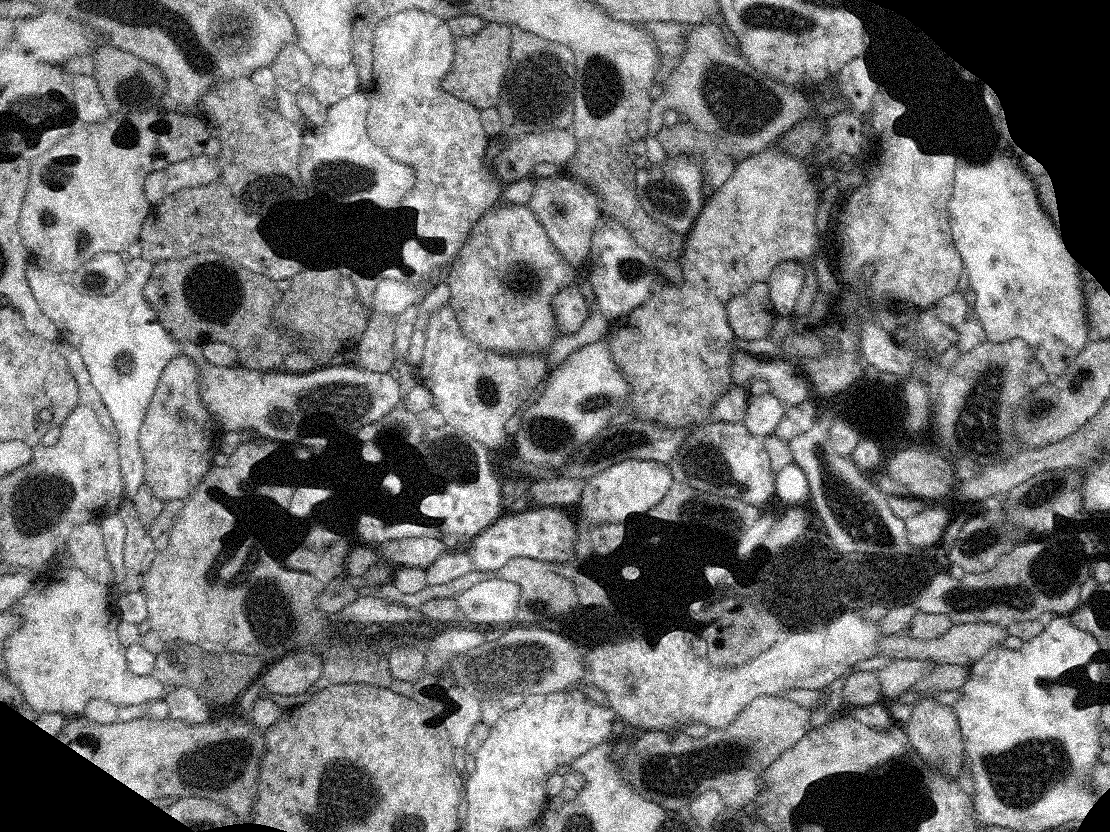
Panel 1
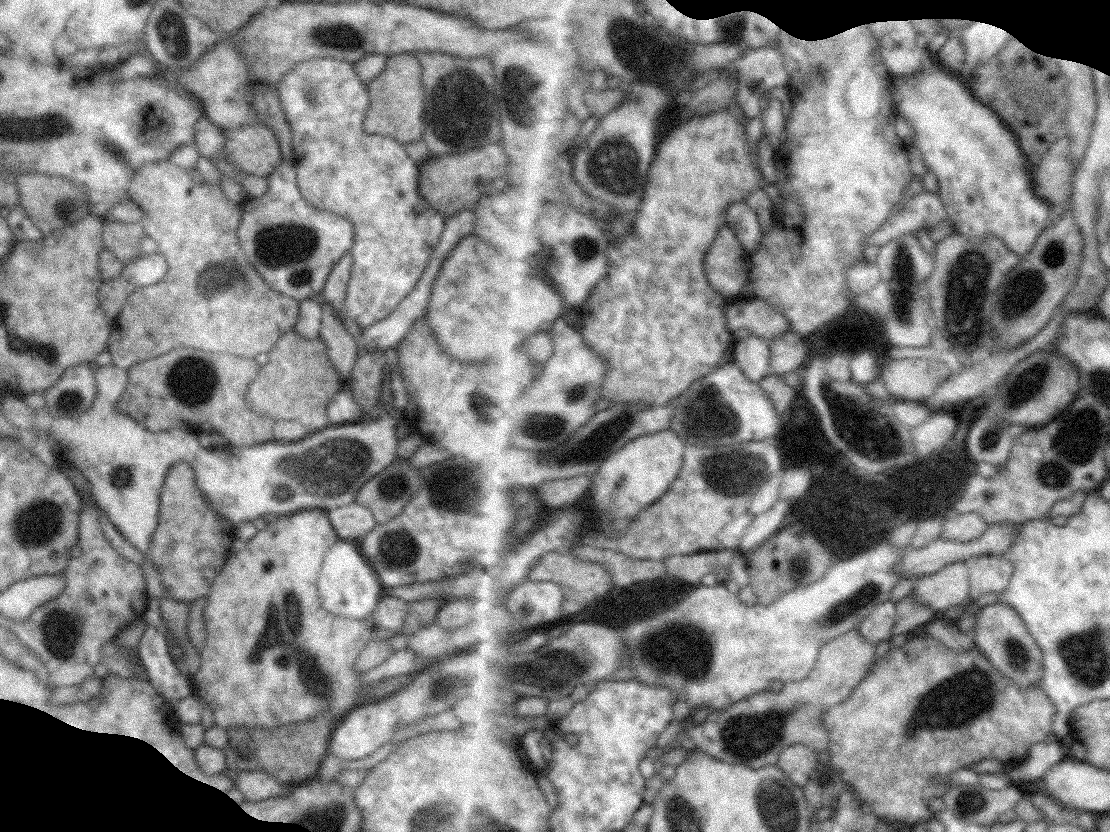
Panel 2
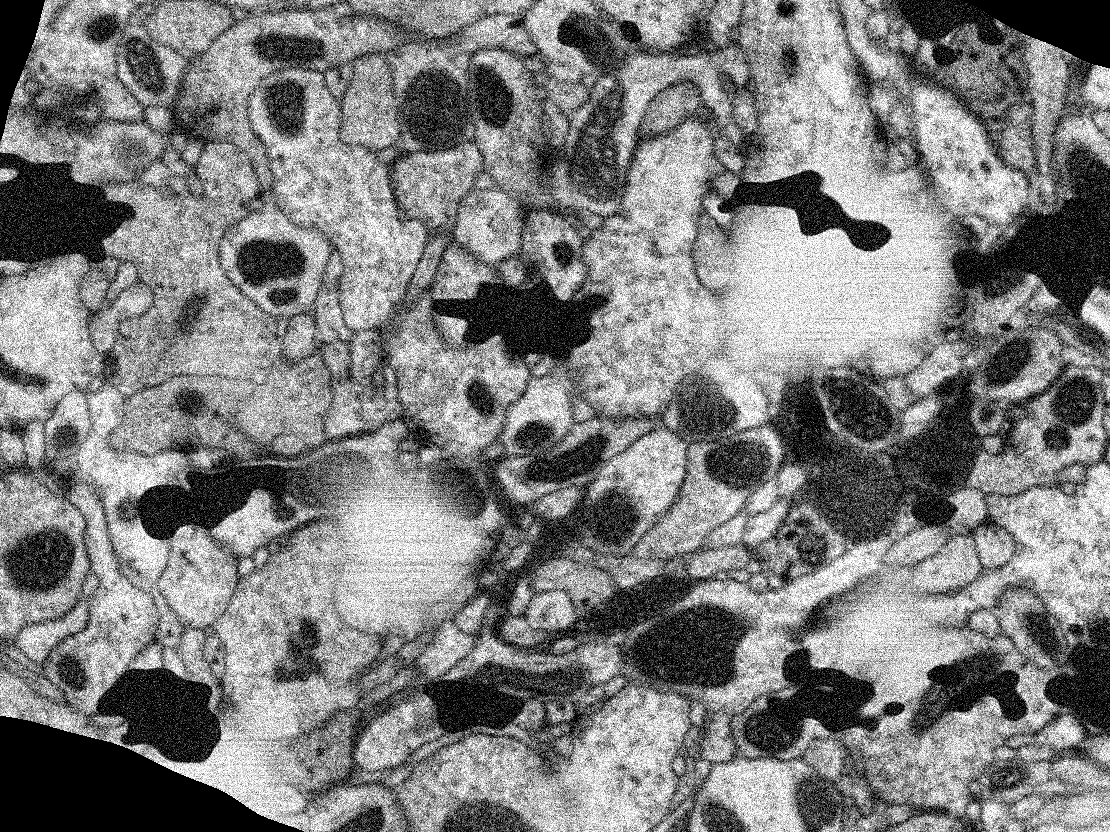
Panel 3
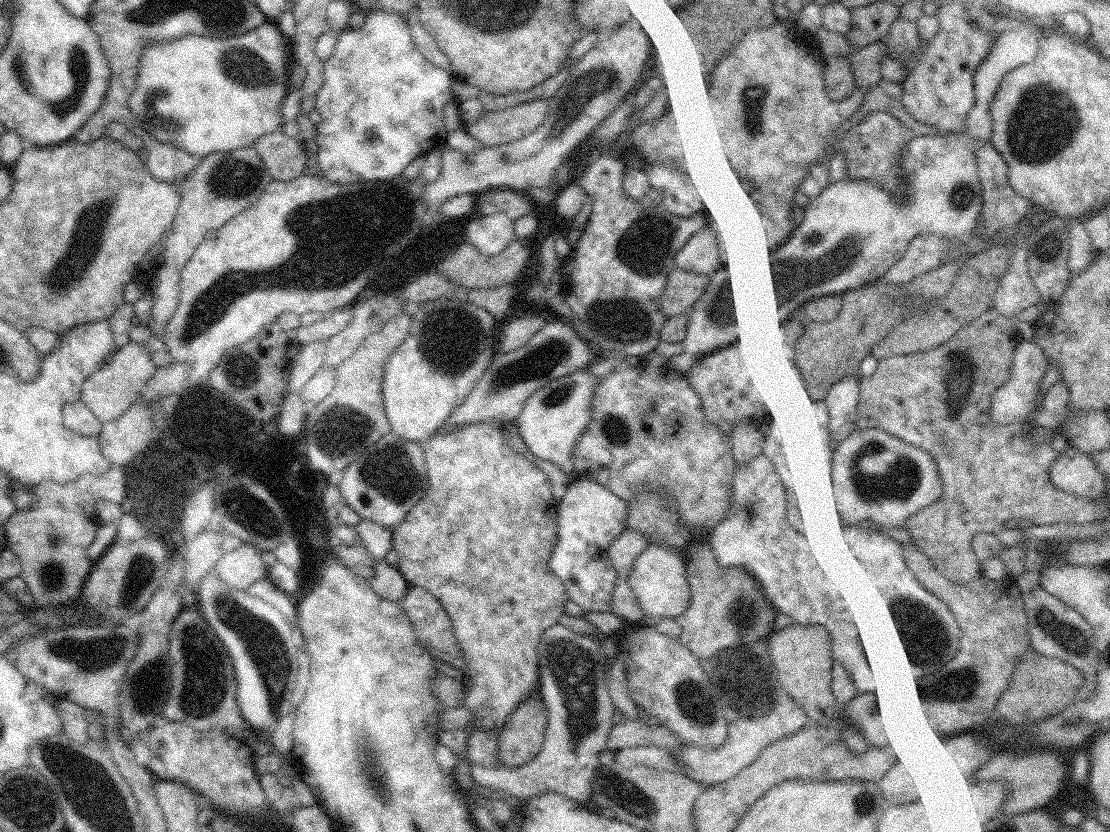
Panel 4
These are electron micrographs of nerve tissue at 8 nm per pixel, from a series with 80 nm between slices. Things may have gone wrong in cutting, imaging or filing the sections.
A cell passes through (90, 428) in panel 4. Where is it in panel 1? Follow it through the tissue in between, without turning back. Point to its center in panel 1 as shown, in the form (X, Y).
(941, 677)

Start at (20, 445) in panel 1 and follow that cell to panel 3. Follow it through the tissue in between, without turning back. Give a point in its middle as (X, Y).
(37, 640)

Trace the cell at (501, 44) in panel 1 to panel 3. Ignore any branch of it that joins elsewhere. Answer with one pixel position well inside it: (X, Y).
(369, 117)

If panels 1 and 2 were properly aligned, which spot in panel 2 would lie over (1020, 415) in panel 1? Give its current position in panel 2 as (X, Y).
(1008, 299)

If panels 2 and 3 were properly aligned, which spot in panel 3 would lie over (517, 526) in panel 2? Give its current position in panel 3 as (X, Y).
(527, 536)

